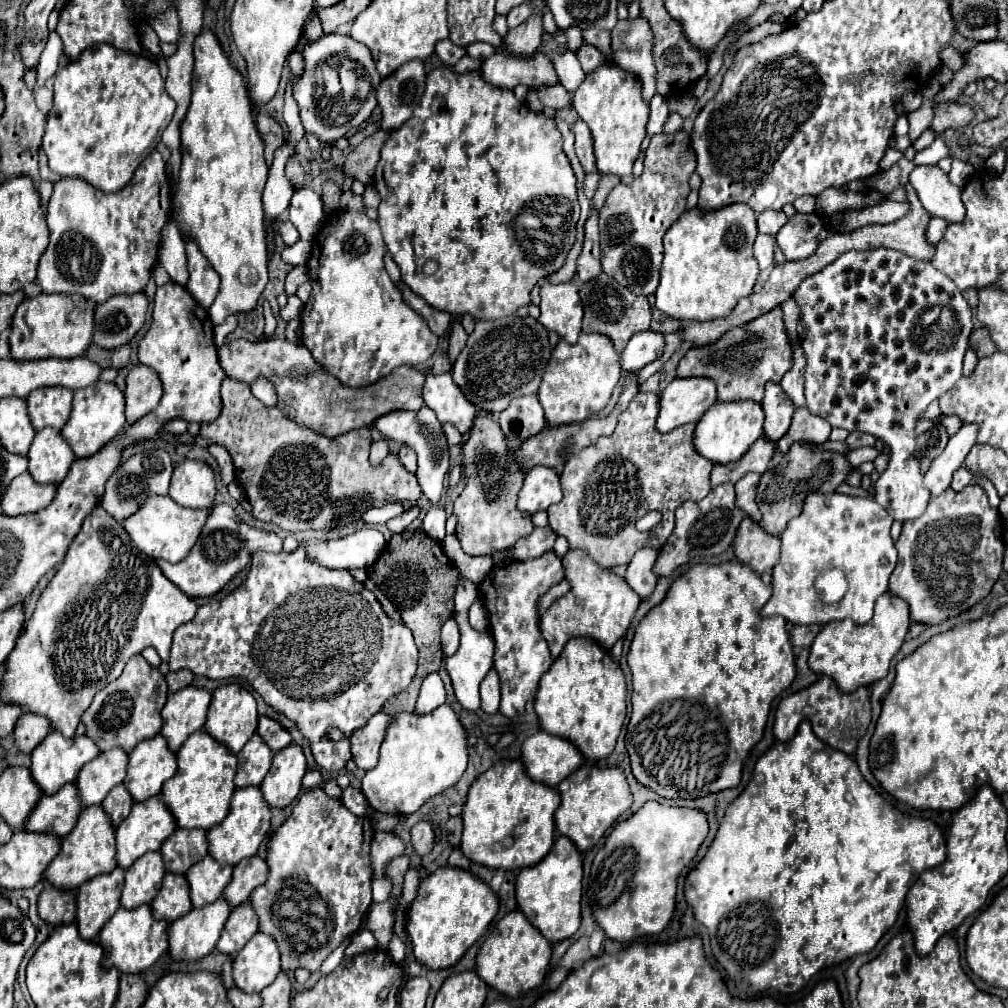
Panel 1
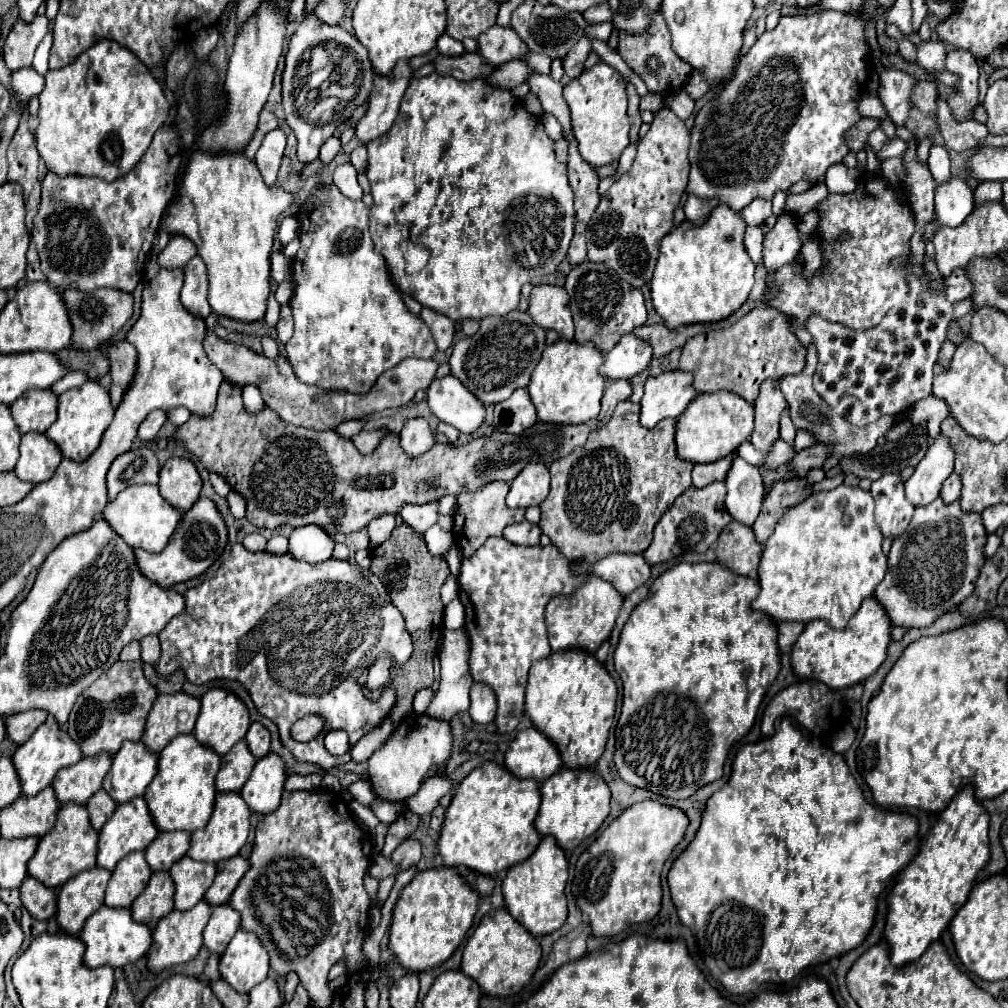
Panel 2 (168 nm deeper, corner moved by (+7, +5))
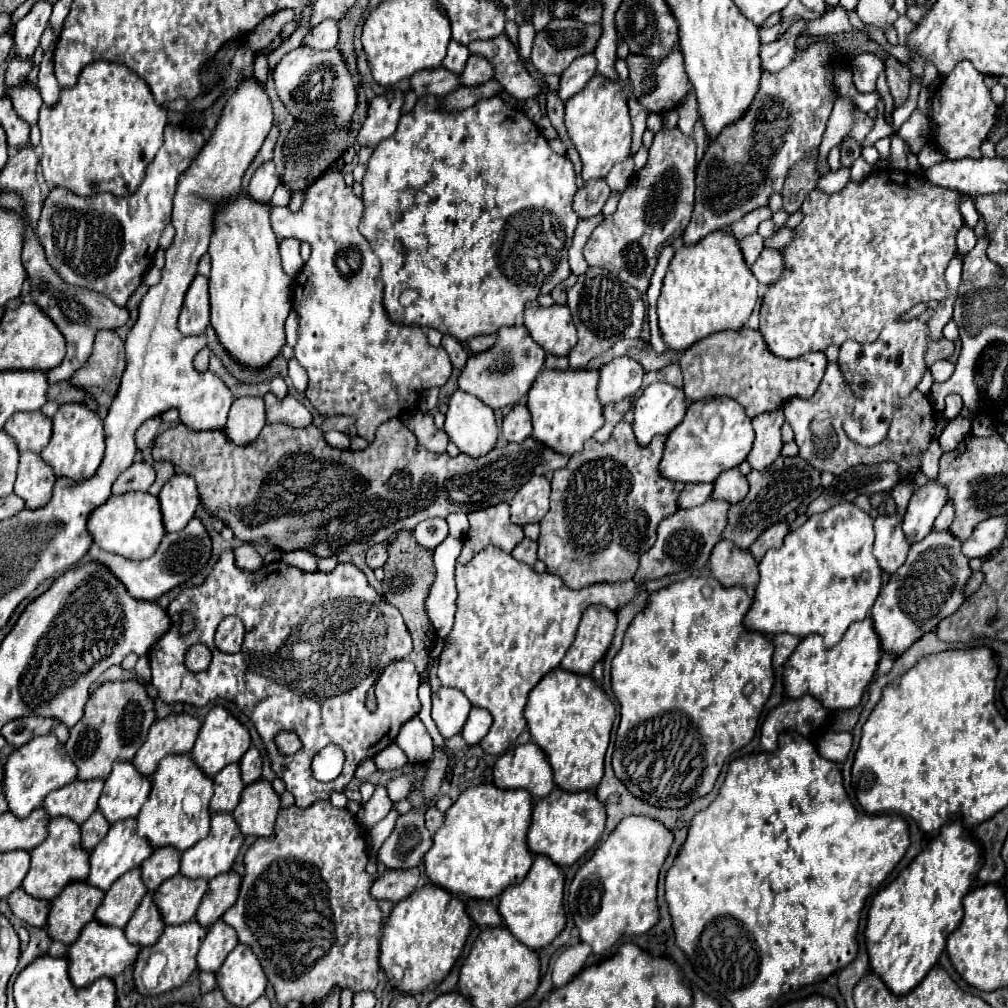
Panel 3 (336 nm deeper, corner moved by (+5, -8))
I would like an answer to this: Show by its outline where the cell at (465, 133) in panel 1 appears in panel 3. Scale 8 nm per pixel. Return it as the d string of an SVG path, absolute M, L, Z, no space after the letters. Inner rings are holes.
M499 96L479 100L475 106L461 110L461 112L445 112L439 110L439 98L429 98L417 100L415 108L409 114L403 114L399 120L399 126L395 134L389 140L383 140L369 164L367 164L367 174L363 178L363 216L359 222L359 232L369 240L371 248L377 252L381 258L381 272L383 272L383 282L385 282L385 298L383 306L391 320L395 324L409 324L409 326L421 326L421 328L435 328L443 334L453 336L459 342L467 342L473 336L479 334L493 334L503 326L513 326L517 316L523 312L527 302L533 302L539 294L549 294L557 284L561 284L569 274L569 262L567 262L567 250L573 242L573 232L577 226L577 214L573 212L573 196L577 192L575 186L575 170L569 158L555 154L545 136L537 130L537 126L519 112L519 120L515 118L515 110L505 106L505 102ZM407 288L413 288L419 292L419 296L409 304L401 304L401 294Z

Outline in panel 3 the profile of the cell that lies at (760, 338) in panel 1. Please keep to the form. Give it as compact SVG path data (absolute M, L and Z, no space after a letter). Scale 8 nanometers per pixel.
M737 330L737 332L719 332L695 342L679 358L683 372L683 392L689 400L705 400L713 396L729 396L737 400L749 418L777 410L791 398L811 398L825 374L827 356L825 352L811 352L797 360L785 360L773 356L761 332L757 330Z

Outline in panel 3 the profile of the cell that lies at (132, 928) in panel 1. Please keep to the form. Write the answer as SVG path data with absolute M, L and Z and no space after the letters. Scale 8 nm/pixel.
M91 920L81 930L79 938L73 944L69 944L69 948L67 948L69 978L75 984L75 988L89 986L93 980L97 980L101 976L113 978L113 976L121 974L127 966L131 966L135 962L137 952L139 952L139 946L129 944L127 938L125 938L125 932L121 928L105 926L105 924L99 924L97 920Z

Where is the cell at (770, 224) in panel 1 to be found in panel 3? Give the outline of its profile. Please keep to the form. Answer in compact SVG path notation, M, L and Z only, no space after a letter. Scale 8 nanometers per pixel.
M761 206L761 208L755 208L751 210L749 214L745 214L741 220L737 220L735 224L731 224L731 234L737 238L737 240L743 240L745 236L757 232L757 226L761 220L767 220L771 218L771 210L769 206Z

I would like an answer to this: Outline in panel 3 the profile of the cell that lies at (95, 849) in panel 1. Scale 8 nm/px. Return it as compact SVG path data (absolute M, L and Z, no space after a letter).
M51 818L47 830L49 834L45 842L41 842L31 852L31 868L21 884L29 896L39 898L39 900L53 900L57 892L65 888L65 884L85 882L87 872L89 872L89 852L81 848L79 826L69 818Z

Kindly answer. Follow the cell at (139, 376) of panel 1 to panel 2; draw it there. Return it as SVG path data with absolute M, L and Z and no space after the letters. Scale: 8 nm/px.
M121 341L117 345L103 345L101 349L107 351L109 359L111 359L111 387L109 387L109 395L111 395L111 403L113 407L117 407L123 399L123 395L127 393L127 389L131 387L131 381L137 373L137 351L131 343Z

